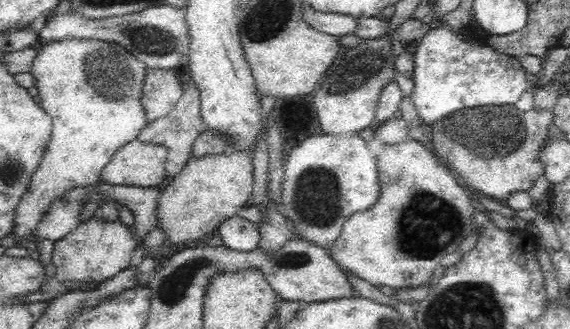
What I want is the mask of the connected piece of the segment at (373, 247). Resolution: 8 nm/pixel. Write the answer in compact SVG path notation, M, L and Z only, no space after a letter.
M417 140L385 146L383 154L377 156L376 172L380 195L371 208L356 212L345 222L343 232L330 248L332 260L340 268L346 268L356 278L372 285L385 284L394 289L421 286L436 277L442 265L441 260L457 251L465 238L477 230L477 209L453 173L437 164L436 159Z

